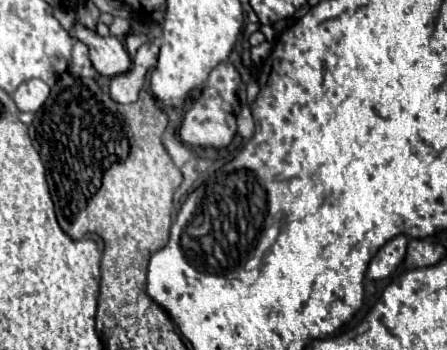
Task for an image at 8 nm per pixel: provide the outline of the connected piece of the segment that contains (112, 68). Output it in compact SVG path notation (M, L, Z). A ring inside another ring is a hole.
M76 25L70 31L70 35L76 37L76 39L82 39L88 45L92 65L100 75L114 77L114 75L120 75L120 73L128 71L130 55L126 51L124 43L118 37L114 37L114 35L100 37L98 33L88 31L88 29L80 31L80 25Z

